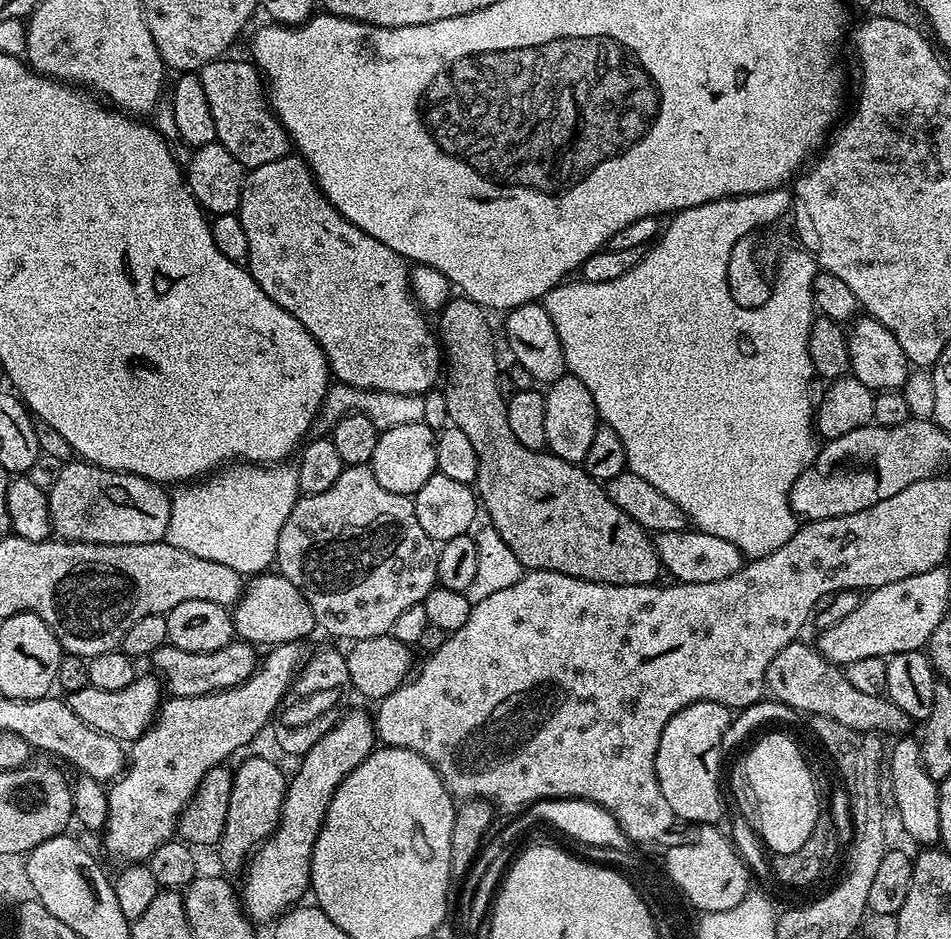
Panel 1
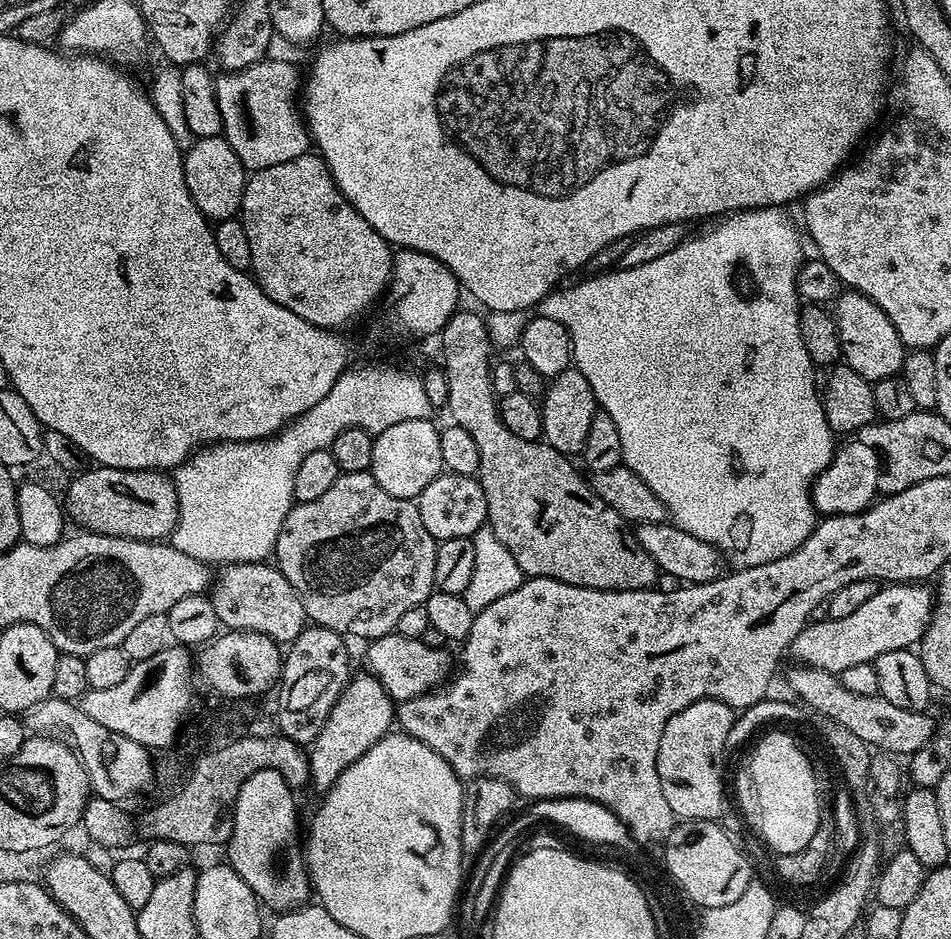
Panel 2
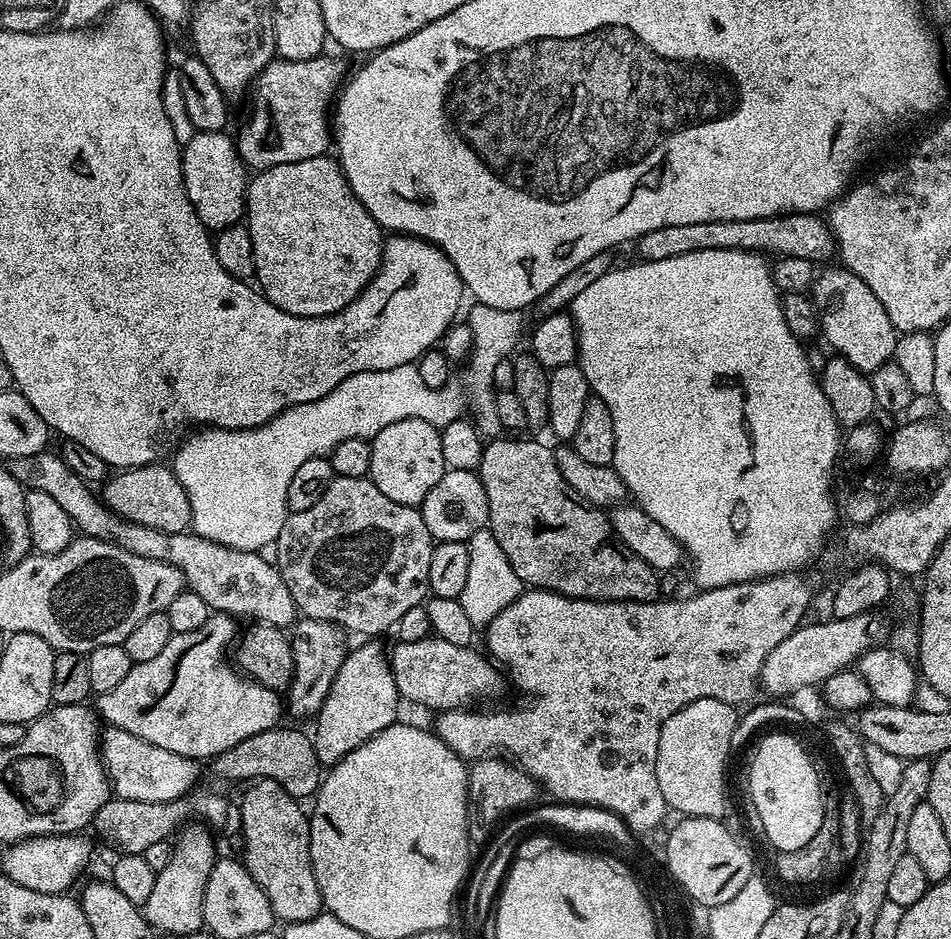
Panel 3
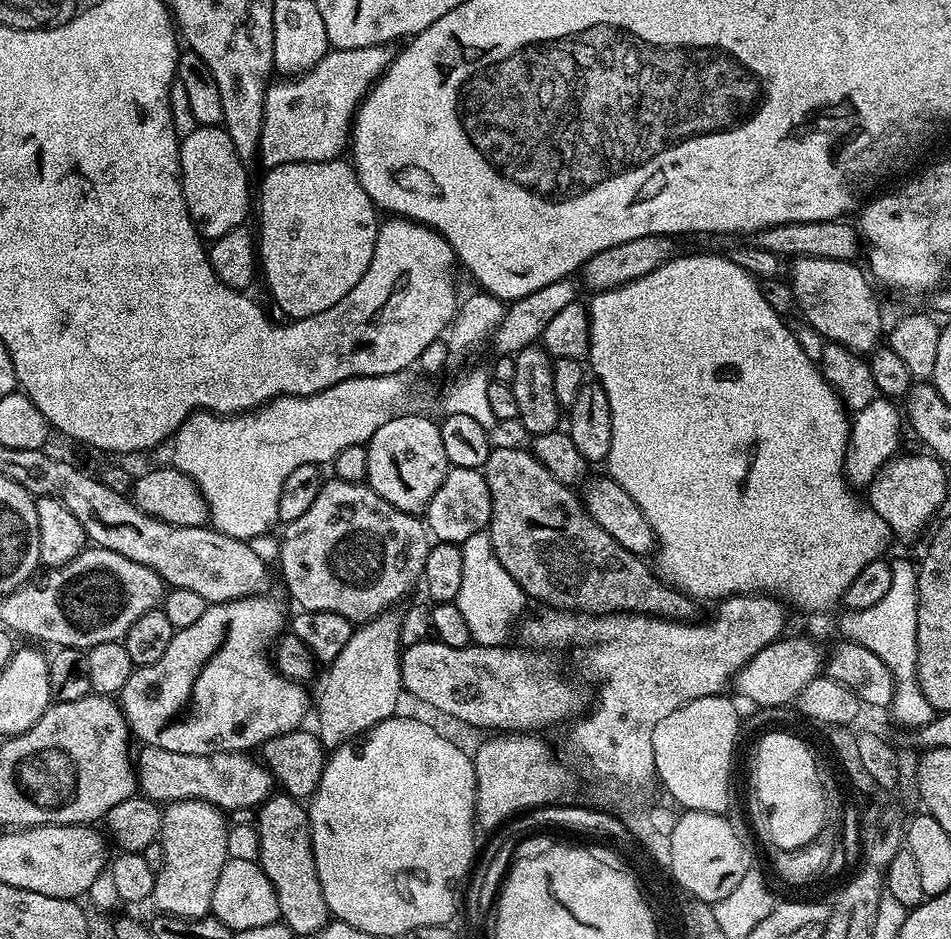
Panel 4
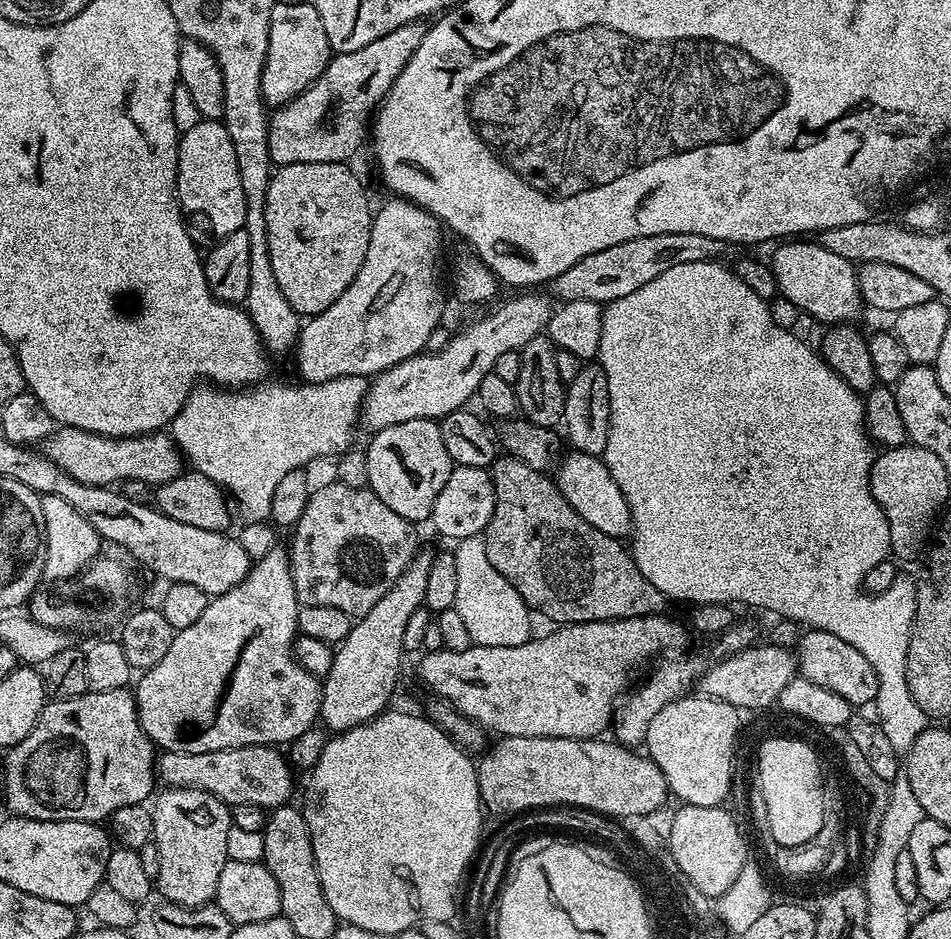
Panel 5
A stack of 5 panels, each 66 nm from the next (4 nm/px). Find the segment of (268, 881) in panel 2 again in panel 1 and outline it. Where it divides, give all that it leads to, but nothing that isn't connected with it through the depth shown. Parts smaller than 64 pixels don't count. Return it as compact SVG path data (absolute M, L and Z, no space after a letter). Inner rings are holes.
M252 756L249 760L242 761L240 765L235 765L226 810L226 824L218 845L220 864L225 868L223 869L225 873L236 871L239 873L252 853L280 824L285 787L286 772L284 776L283 770L264 756Z

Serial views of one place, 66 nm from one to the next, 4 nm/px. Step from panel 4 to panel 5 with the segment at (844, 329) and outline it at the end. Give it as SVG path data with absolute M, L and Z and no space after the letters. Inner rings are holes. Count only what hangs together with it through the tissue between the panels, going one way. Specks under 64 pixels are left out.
M792 238L775 245L776 253L770 257L770 263L779 295L785 296L806 315L821 320L824 326L855 321L855 316L862 309L857 265L826 250L820 243L810 244L807 240Z

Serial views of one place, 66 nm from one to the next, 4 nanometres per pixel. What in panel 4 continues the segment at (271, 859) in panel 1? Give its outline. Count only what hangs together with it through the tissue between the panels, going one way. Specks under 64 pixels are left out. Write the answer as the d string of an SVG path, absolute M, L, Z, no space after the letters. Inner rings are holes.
M389 610L367 620L353 631L350 642L342 646L342 654L327 665L324 693L314 700L314 731L325 749L335 750L363 737L378 722L397 715L404 683L400 673L401 613Z

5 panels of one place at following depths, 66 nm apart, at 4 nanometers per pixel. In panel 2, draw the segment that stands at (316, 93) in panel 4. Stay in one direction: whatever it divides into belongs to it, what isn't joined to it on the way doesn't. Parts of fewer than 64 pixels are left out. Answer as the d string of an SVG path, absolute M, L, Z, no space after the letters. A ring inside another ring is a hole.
M259 60L254 66L237 72L221 71L215 77L218 114L222 114L222 133L226 142L238 154L242 166L249 172L266 170L266 166L278 166L281 162L290 162L290 158L305 155L310 148L308 126L298 107L298 97L302 92L302 72L299 72L288 60Z

